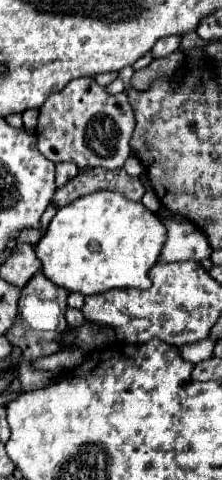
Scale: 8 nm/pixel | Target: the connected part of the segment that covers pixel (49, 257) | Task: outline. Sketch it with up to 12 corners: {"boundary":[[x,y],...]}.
{"boundary":[[122,193],[58,209],[42,273],[94,295],[148,289],[166,225]]}

